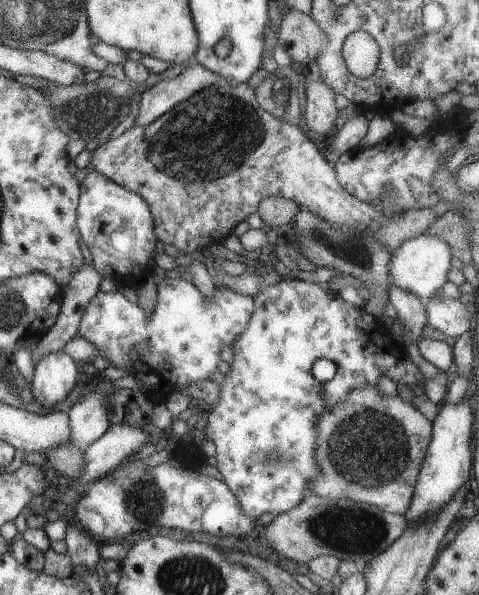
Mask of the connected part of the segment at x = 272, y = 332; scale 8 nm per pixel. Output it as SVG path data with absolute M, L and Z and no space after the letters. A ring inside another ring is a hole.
M282 279L279 283L262 286L262 289L252 297L252 300L254 308L246 326L230 343L233 359L228 363L228 370L224 373L223 380L218 385L219 395L217 401L211 406L211 411L209 410L208 415L204 418L204 433L207 439L211 439L215 446L214 465L217 471L221 473L223 477L222 481L227 484L232 495L237 498L243 513L250 520L255 520L256 517L265 513L265 511L275 515L289 511L292 507L295 507L305 495L308 495L306 492L308 491L309 480L320 474L320 469L315 459L316 423L324 411L327 411L336 403L339 403L353 388L362 388L365 386L375 388L376 381L381 375L387 376L395 383L403 383L409 387L416 387L417 385L423 387L425 378L419 372L417 365L409 359L405 348L397 347L397 345L392 342L391 333L383 322L377 322L376 319L372 315L369 315L363 308L355 307L343 301L339 294L332 296L327 293L327 289L323 290L317 283L314 284L295 279ZM317 359L329 359L331 363L334 363L336 370L331 379L325 382L319 382L313 378L311 365L313 365L313 362L317 361Z

